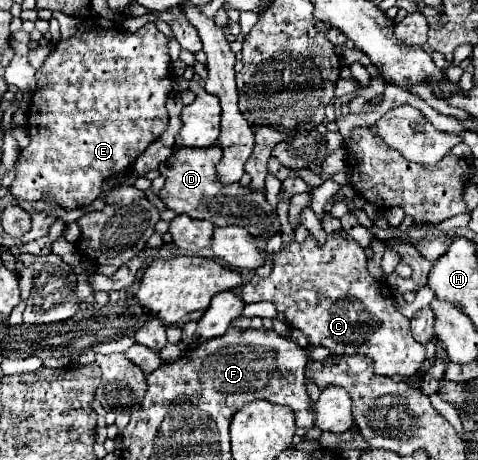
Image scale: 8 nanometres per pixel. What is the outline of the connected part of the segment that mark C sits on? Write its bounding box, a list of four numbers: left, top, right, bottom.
[242,230,426,376]

